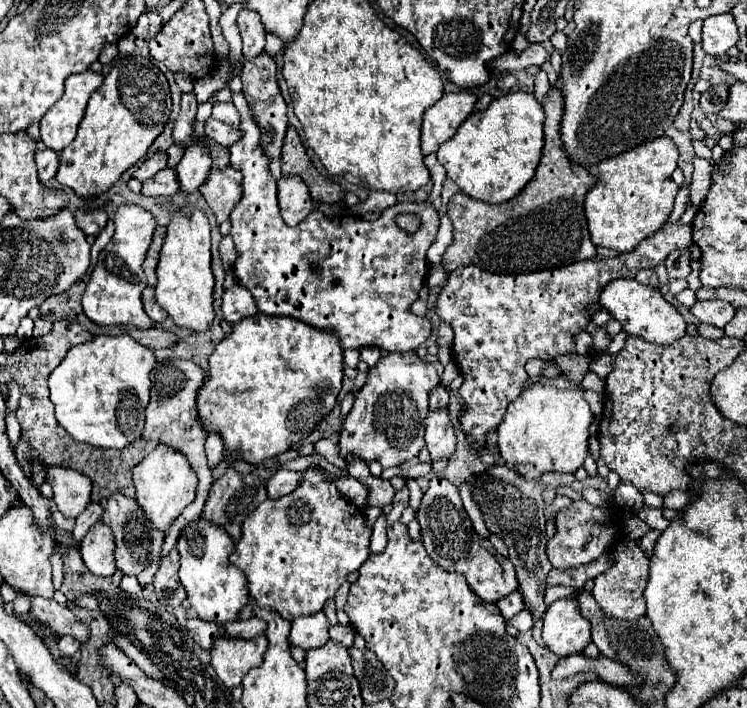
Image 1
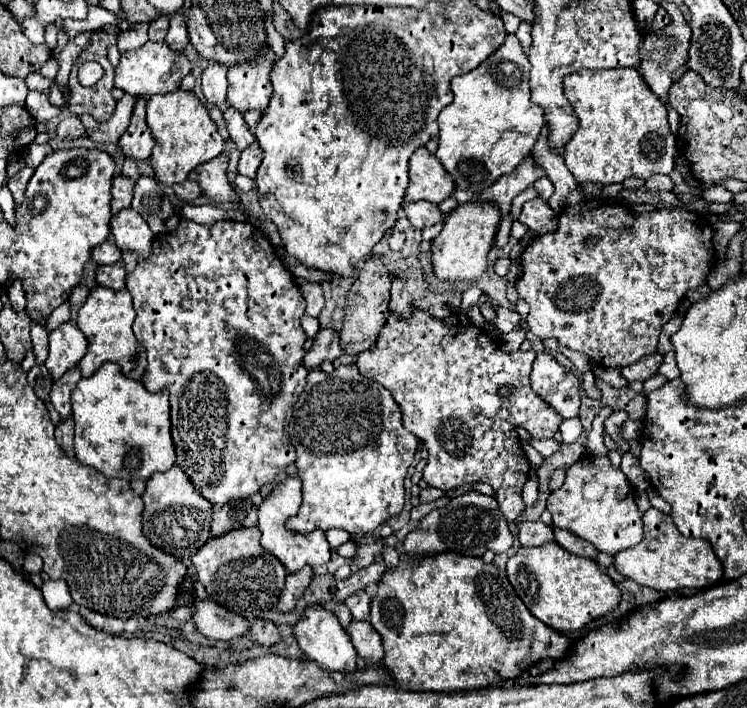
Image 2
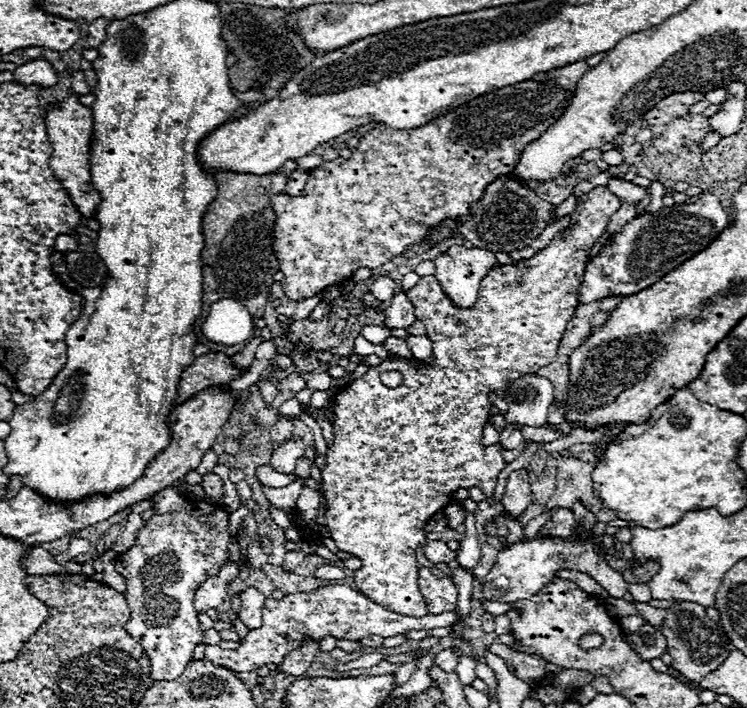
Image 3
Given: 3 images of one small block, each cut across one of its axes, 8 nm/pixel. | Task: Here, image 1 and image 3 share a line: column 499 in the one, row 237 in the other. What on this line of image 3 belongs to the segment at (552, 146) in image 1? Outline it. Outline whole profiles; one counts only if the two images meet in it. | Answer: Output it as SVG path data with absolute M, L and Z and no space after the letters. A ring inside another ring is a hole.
M276 170L266 176L218 172L214 178L218 184L218 196L202 218L202 232L206 240L202 250L202 304L210 306L222 298L234 298L246 304L246 308L248 304L254 304L250 306L250 314L260 318L260 312L268 302L268 290L274 284L272 274L278 272L278 260L272 250L276 214L268 198L286 188L288 176Z

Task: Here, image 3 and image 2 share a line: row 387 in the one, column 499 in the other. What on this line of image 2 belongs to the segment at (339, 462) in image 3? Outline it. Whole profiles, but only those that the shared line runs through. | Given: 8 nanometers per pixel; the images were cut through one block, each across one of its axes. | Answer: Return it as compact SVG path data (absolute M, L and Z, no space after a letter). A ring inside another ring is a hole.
M414 310L412 318L408 318L408 320L400 320L396 314L390 314L390 318L388 318L388 322L386 322L386 328L380 332L376 344L374 344L370 350L358 354L358 358L356 358L354 364L358 366L358 370L360 370L362 376L380 382L384 388L388 388L388 390L392 392L394 400L398 402L398 406L400 406L400 410L402 410L402 420L404 420L406 430L412 432L414 436L418 436L418 438L428 446L430 456L428 456L428 464L426 464L426 468L424 468L424 472L422 472L422 474L424 474L424 476L422 476L424 482L426 482L428 486L440 488L440 490L444 490L444 492L450 490L450 488L454 488L454 486L460 486L460 484L464 484L464 482L486 482L486 484L490 484L490 486L494 488L494 498L496 498L496 502L500 504L500 510L502 510L506 522L512 524L512 522L524 512L522 488L524 488L524 484L526 484L526 480L528 480L528 468L530 468L528 458L524 456L524 452L522 452L522 448L520 448L520 444L518 444L518 434L514 432L514 426L522 426L522 428L530 427L531 432L532 427L535 427L533 437L541 440L552 438L556 430L558 430L560 422L562 422L562 416L558 416L558 412L556 412L554 408L550 408L546 402L542 402L542 400L532 392L532 388L530 388L530 370L532 370L534 358L536 358L536 352L534 352L534 350L528 350L528 352L518 350L518 352L512 352L512 354L502 352L502 350L496 346L496 342L494 342L492 338L488 338L488 334L486 334L484 328L476 328L476 326L446 328L446 326L442 324L442 320L436 320L436 318L432 318L430 314L426 314L426 312L422 312L422 310ZM504 384L510 384L510 386L516 388L516 392L514 392L510 398L500 398L500 396L496 394L496 390L498 390L500 386L504 386Z

